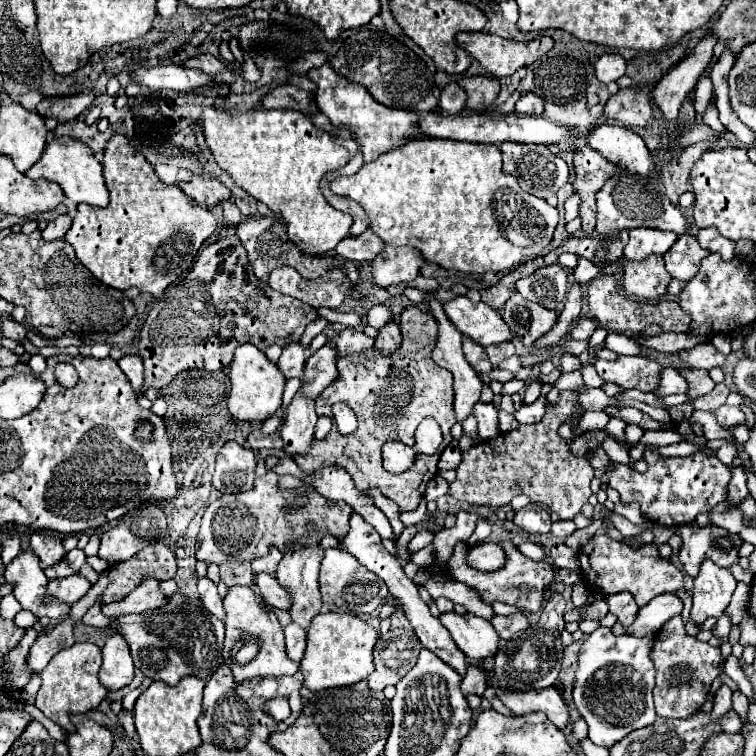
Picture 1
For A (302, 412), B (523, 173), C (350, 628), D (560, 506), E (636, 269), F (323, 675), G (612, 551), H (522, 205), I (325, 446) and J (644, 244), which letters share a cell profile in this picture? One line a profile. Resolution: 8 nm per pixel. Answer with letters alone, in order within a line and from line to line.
A
B
C F
D
E
G
H
I
J

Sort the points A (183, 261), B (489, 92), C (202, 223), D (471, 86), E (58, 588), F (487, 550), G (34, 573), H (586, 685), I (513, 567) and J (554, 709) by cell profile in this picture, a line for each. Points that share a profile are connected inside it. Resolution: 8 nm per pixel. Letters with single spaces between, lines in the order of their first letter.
A C
B D
E
F
G
H
I
J

